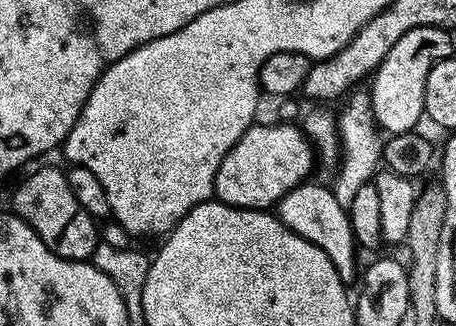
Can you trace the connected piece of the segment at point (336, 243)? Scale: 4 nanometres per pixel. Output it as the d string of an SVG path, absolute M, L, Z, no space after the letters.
M306 182L299 185L290 190L277 204L277 216L291 231L317 244L329 256L344 285L352 285L358 279L359 246L353 236L346 207L337 203L335 193L330 187L322 186L319 182Z

